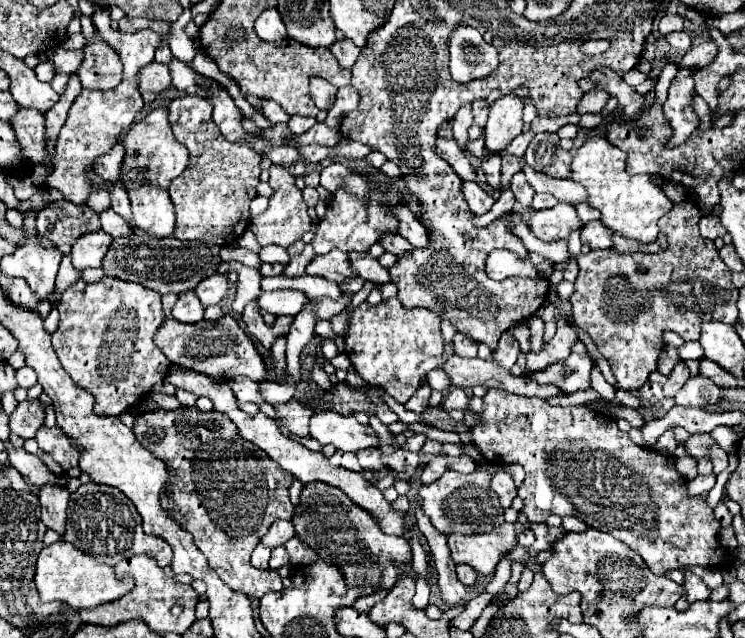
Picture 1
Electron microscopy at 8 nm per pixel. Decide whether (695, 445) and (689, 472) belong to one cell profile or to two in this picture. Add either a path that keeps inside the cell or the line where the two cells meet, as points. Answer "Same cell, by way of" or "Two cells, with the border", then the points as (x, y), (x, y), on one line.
Two cells, with the border (683, 443), (683, 445), (685, 446), (685, 451), (690, 456), (692, 456), (692, 458), (695, 458), (697, 461)

